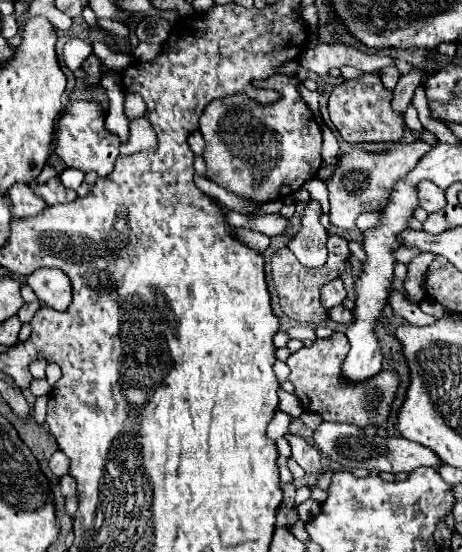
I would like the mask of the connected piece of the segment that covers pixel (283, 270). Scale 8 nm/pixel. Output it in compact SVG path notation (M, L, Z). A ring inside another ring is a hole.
M328 237L328 261L320 267L320 269L308 269L302 267L298 263L298 259L294 257L294 253L290 249L280 249L274 257L272 257L272 279L276 283L276 291L280 297L280 307L282 311L304 325L318 325L324 323L328 319L328 313L322 309L320 303L320 289L338 279L342 275L342 271L346 271L346 263L348 263L350 251L348 251L348 241L344 241L342 237Z

